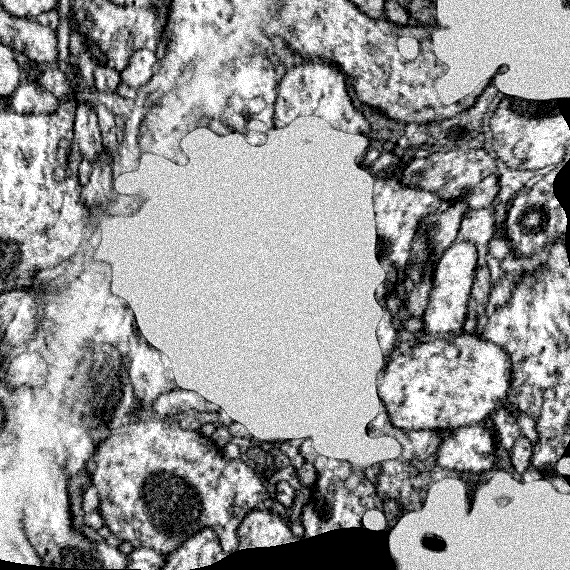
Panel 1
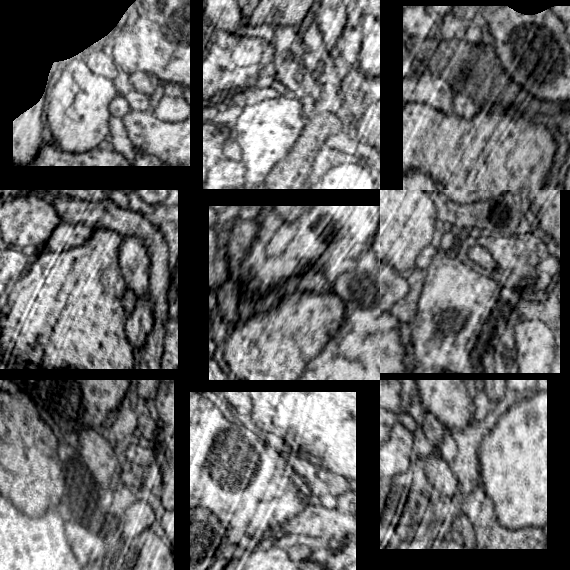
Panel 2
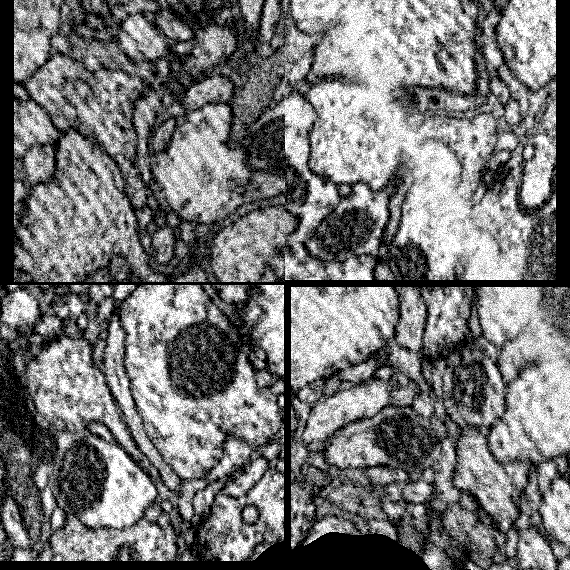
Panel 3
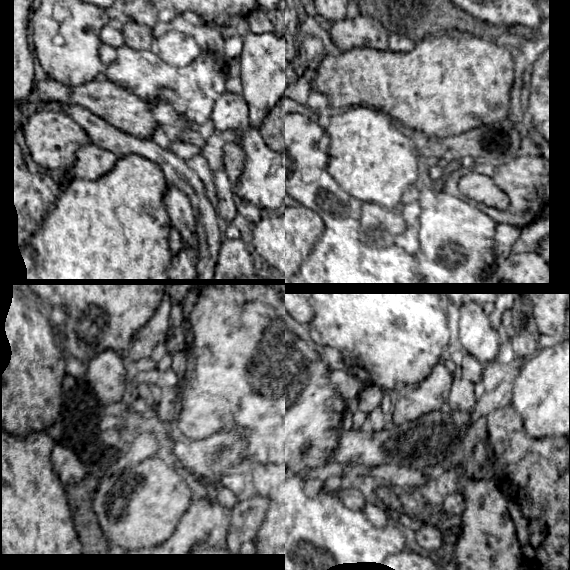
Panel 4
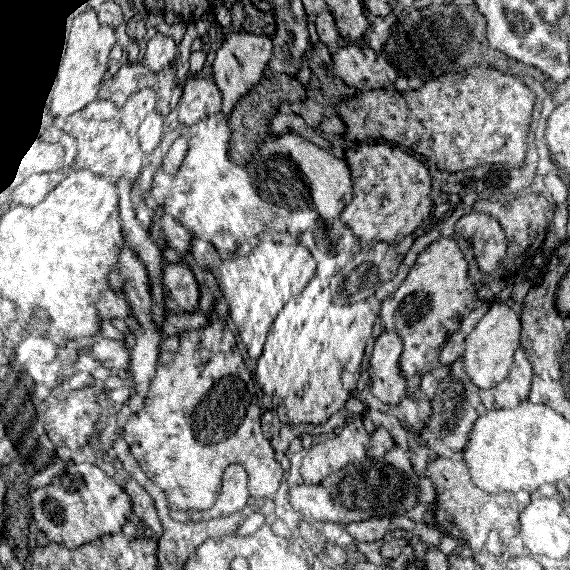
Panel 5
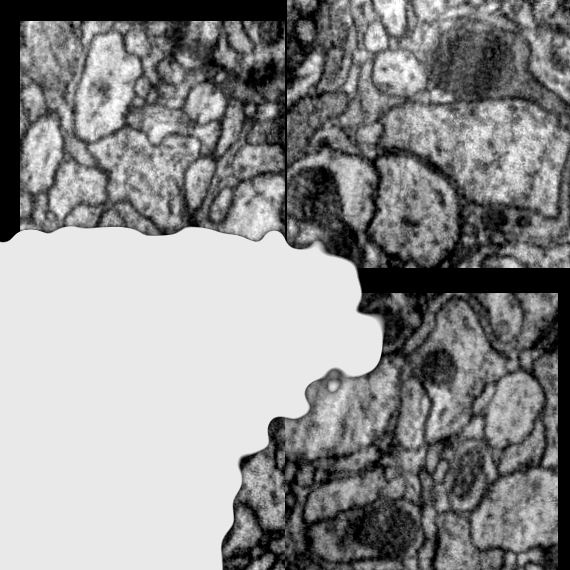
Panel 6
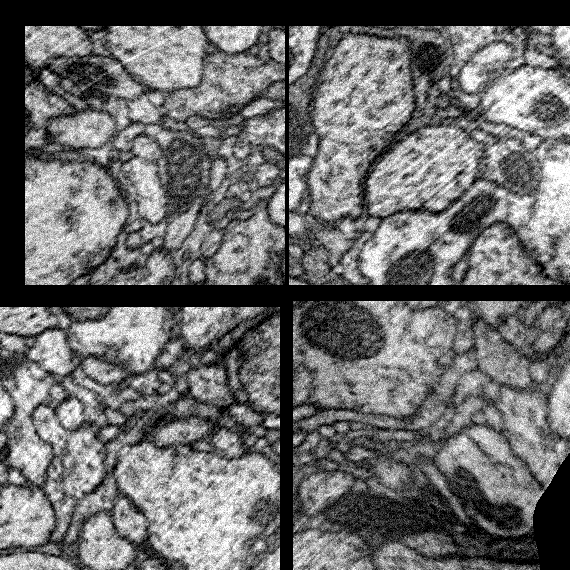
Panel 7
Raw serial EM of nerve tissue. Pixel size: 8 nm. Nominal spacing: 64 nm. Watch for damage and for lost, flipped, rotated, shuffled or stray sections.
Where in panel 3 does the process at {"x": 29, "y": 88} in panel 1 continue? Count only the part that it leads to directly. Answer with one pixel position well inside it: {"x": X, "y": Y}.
{"x": 39, "y": 167}

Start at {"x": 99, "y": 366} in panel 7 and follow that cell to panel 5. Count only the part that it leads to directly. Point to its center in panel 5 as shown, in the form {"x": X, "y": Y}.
{"x": 173, "y": 157}

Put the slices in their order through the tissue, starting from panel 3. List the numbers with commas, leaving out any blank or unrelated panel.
3, 6, 5, 7, 4, 2, 1

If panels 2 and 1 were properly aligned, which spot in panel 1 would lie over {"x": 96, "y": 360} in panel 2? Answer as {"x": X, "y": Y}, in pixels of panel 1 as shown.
{"x": 42, "y": 232}

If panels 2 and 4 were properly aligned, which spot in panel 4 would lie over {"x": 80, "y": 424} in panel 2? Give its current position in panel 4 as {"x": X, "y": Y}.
{"x": 98, "y": 357}

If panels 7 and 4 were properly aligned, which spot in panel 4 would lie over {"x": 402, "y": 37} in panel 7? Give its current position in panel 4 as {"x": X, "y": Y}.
{"x": 514, "y": 112}

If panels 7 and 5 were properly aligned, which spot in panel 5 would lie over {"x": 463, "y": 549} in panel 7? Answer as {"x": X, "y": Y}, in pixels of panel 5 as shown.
{"x": 9, "y": 472}

